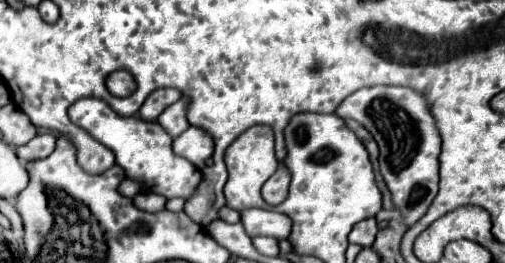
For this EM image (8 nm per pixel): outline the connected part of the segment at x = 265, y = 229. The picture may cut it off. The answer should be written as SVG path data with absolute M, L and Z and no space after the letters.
M245 209L241 211L241 221L249 237L269 235L275 239L289 239L289 233L291 233L291 219L275 211Z

